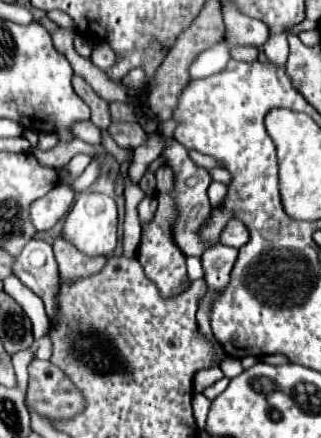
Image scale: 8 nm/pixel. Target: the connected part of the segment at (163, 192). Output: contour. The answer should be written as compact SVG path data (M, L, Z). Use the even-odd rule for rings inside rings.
M160 166L156 170L158 210L154 220L144 228L140 250L138 250L138 260L142 262L146 276L160 288L162 296L166 298L170 298L172 292L182 290L186 286L186 256L178 252L178 246L174 244L174 234L172 234L174 216L178 216L178 212L174 212L174 200L170 200L170 190L174 190L174 172L170 172L170 166Z

